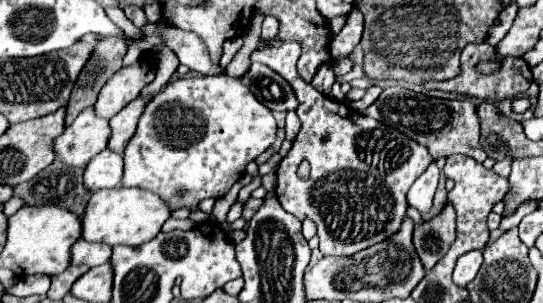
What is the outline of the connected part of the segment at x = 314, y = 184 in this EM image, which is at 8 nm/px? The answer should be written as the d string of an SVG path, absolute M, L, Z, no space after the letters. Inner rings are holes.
M286 40L278 48L262 48L252 52L252 62L260 62L270 66L272 70L280 72L284 80L290 82L298 96L298 118L302 122L302 128L292 144L292 150L286 158L282 158L278 166L278 184L276 184L276 198L280 200L282 208L290 214L294 214L298 220L310 218L318 224L318 236L320 236L320 252L326 256L352 256L366 246L378 244L390 234L394 234L402 218L406 216L406 192L414 184L414 180L428 168L432 162L432 156L426 146L410 140L396 128L390 128L378 120L372 120L368 116L362 116L354 110L348 110L346 114L338 112L338 102L330 100L328 96L322 96L312 84L306 84L296 70L296 62L302 54L302 46L296 40ZM300 162L310 164L310 178L302 180L298 176Z

